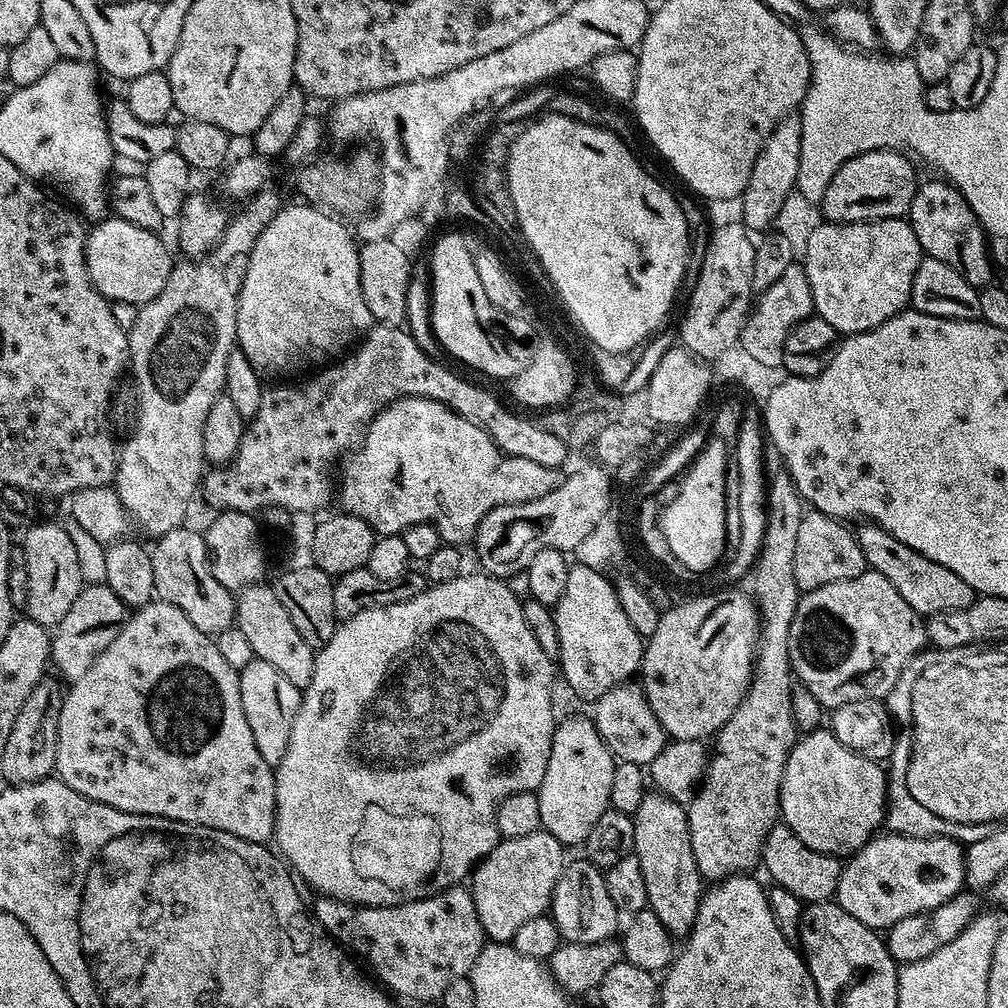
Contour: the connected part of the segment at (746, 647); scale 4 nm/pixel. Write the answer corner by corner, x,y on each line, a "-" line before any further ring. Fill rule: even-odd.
747,591
745,592
712,592
709,596
696,596
693,600
682,601
681,604
680,601
673,603
672,607
661,615
658,630
654,630
654,634
647,637
644,659
640,662
638,676
642,681
646,698
650,702
650,710
654,710
658,722
672,740
707,741
709,738
715,737
722,725
732,717
734,710
738,710
742,698
748,693
748,687
752,681
752,667
756,665
756,645
760,642
760,609
757,608
755,599

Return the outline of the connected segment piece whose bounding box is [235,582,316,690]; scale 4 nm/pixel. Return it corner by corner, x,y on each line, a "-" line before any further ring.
264,582
252,584
249,588
241,588
236,596
235,627
242,630
242,635
250,641
253,657
262,662
270,662
278,674
283,674
298,689
310,686
310,678
314,678
316,657
311,648
298,634
294,622
290,622
282,602
278,602
278,594

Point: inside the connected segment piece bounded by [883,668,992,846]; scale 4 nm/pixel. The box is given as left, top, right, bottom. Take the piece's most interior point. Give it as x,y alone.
904,817

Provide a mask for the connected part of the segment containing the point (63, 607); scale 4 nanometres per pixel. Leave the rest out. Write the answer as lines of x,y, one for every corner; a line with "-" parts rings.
36,524
24,536
22,547
26,554
26,574
28,575
28,589
23,611
27,619
45,626
55,626
59,620
66,618
66,610
74,606
74,598
78,598
81,588
85,587
84,572
80,569
80,552
72,541
72,536
64,528
56,524

